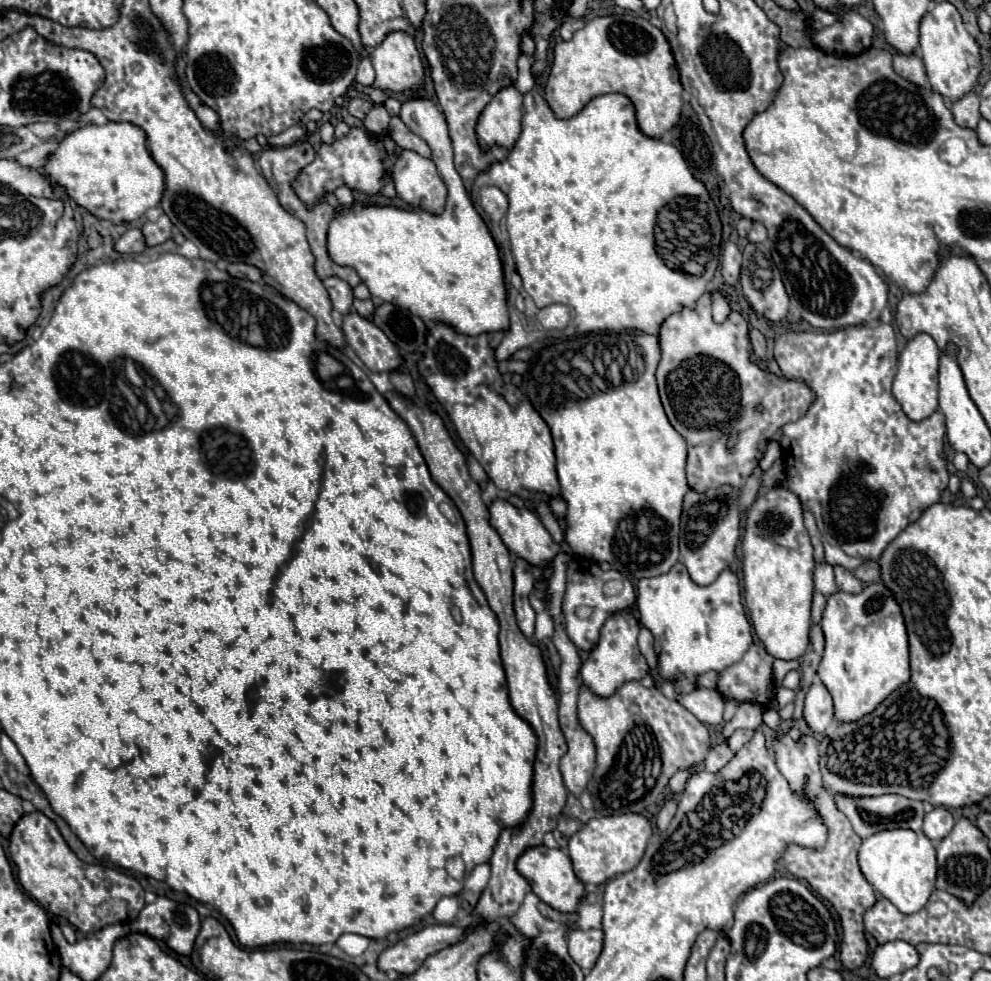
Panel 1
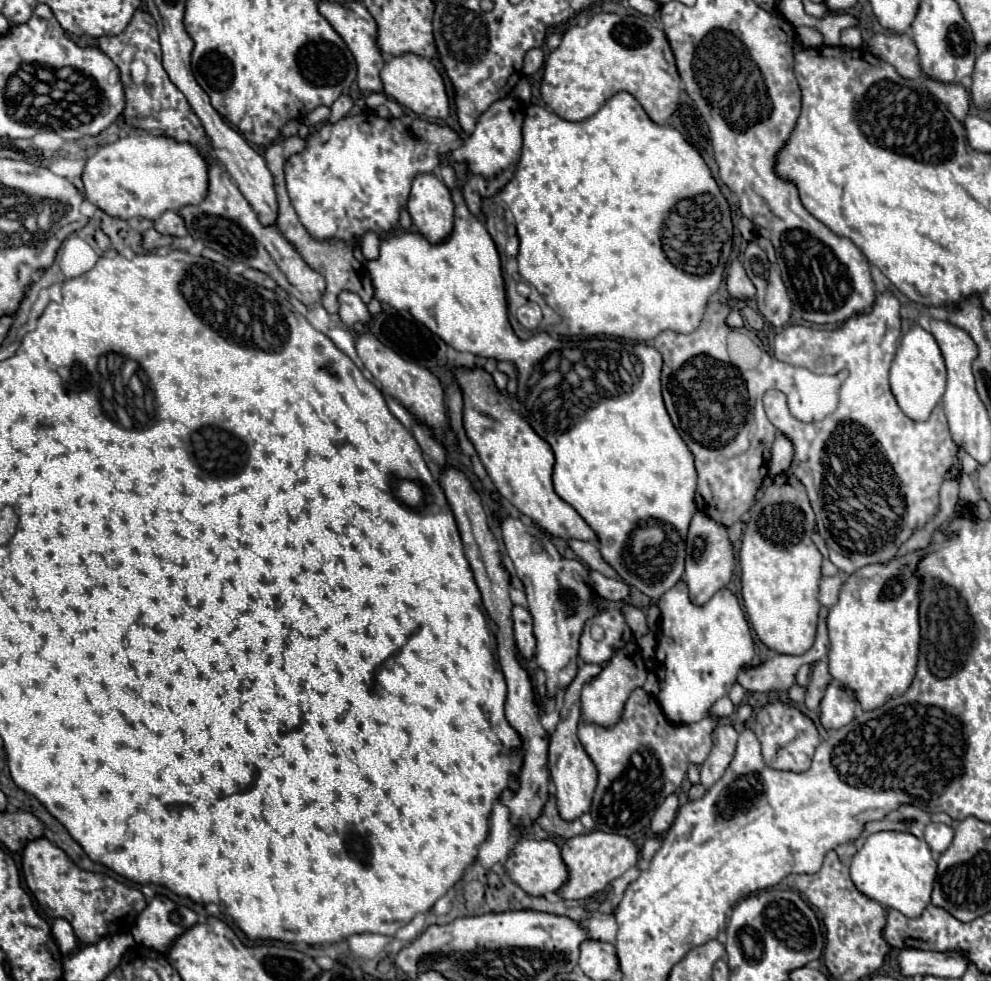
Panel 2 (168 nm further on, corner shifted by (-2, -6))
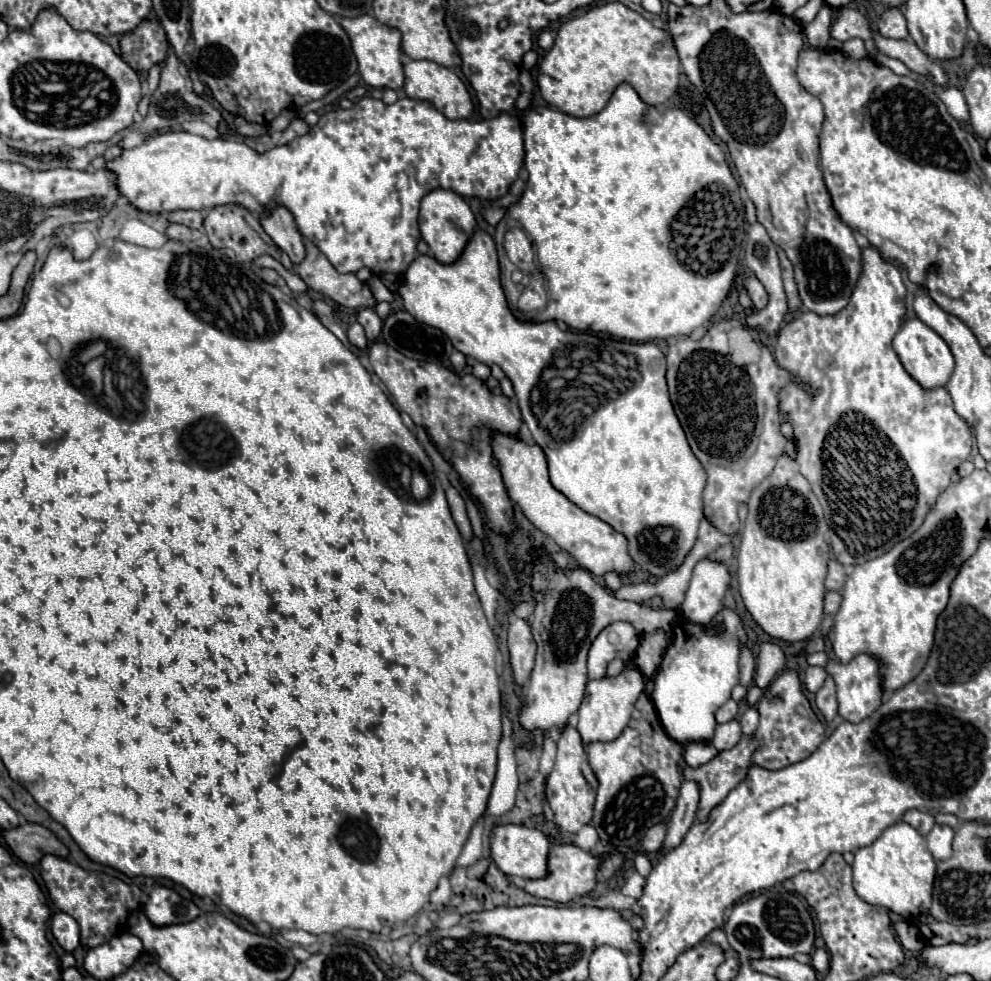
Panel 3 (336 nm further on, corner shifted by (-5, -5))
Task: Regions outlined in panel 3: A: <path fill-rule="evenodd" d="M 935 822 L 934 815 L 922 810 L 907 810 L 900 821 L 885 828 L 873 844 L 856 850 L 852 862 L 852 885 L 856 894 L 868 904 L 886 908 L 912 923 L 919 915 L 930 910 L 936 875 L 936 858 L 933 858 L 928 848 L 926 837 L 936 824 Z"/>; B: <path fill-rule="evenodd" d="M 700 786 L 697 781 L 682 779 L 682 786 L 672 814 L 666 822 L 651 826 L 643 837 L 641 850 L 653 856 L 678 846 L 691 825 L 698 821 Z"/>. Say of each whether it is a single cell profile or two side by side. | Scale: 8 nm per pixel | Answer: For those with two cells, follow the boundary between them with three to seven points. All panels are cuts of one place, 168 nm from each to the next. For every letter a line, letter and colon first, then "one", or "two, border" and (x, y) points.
A: two, border (900, 821), (905, 821), (925, 837)
B: two, border (666, 822), (666, 833), (659, 848), (660, 851)

